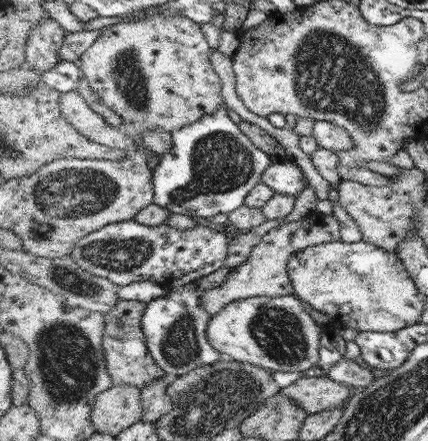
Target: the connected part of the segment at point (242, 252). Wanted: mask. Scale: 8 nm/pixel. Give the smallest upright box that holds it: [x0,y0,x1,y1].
[224,217,285,269]

